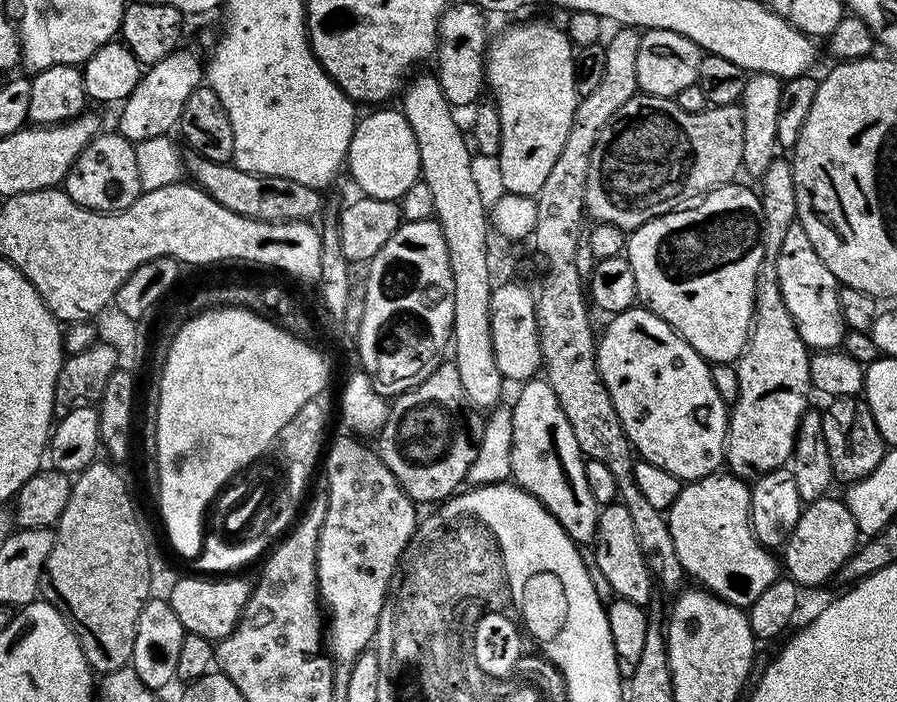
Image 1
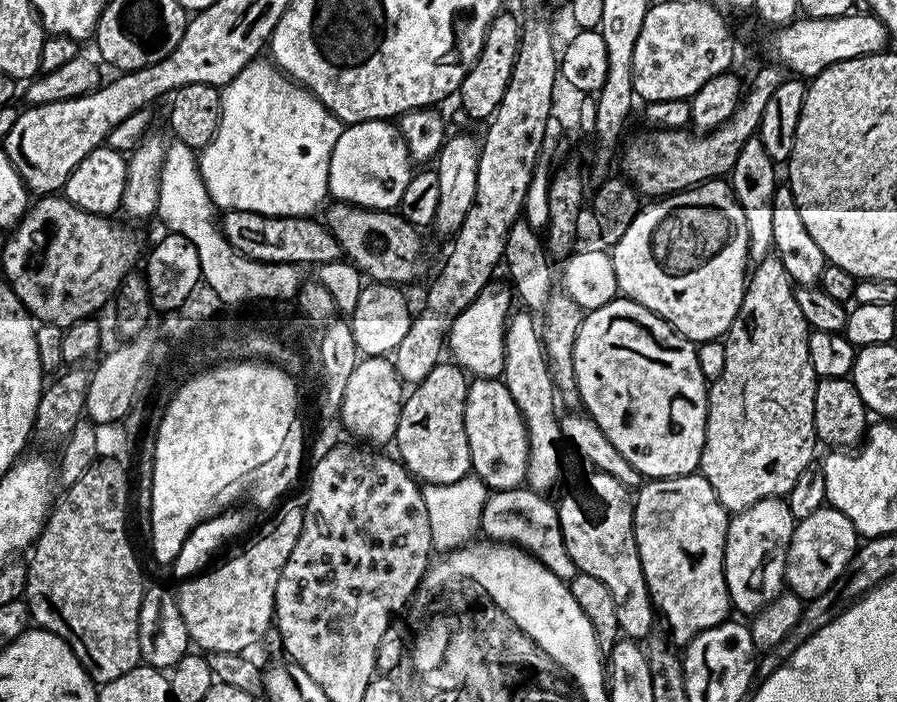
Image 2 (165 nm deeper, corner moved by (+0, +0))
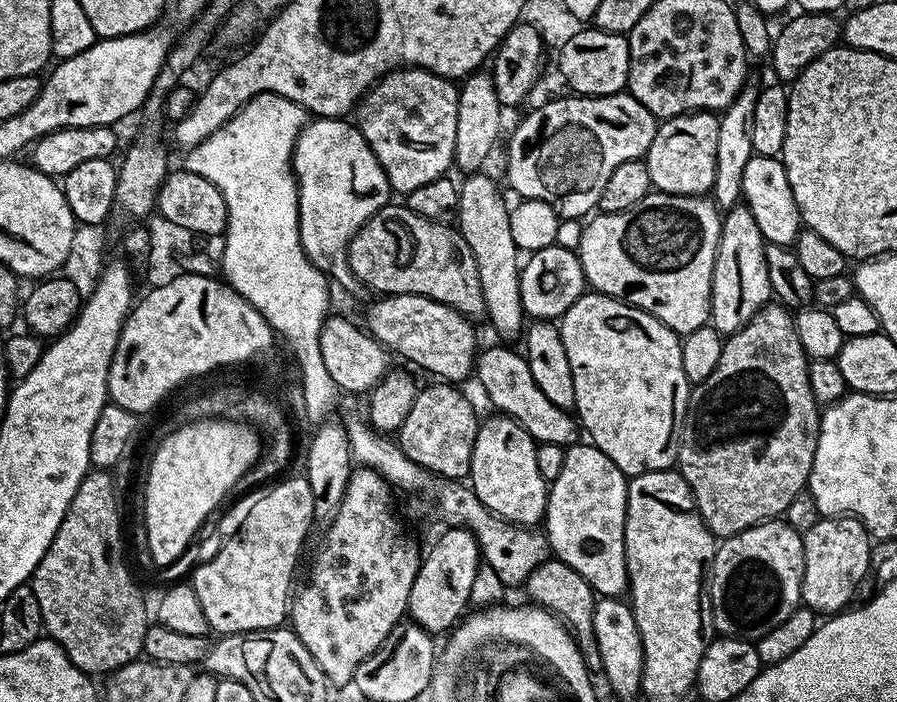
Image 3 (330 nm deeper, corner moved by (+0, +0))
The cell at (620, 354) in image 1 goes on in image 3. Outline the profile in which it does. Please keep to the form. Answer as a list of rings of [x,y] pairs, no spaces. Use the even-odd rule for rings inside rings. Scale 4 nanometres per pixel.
[[[595,290],[585,291],[576,301],[564,311],[564,315],[559,317],[558,327],[562,334],[562,346],[566,346],[566,358],[570,358],[570,374],[574,374],[574,398],[576,406],[575,415],[578,417],[578,424],[586,433],[587,439],[596,445],[606,458],[618,466],[624,475],[631,478],[643,472],[653,472],[654,470],[666,470],[672,468],[677,463],[676,455],[680,449],[680,431],[684,428],[684,415],[688,412],[688,398],[690,395],[690,385],[686,378],[686,370],[682,370],[682,346],[681,337],[666,327],[658,318],[654,318],[649,312],[644,312],[641,308],[635,308],[632,304],[625,304],[622,300],[615,300],[612,296],[602,296]]]

